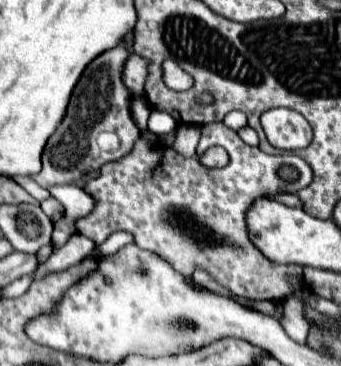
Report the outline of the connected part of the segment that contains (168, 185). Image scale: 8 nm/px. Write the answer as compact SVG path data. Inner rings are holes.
M222 122L202 124L200 130L202 136L192 158L184 158L170 148L150 148L140 138L128 156L104 166L100 176L84 186L98 204L86 218L78 220L78 234L102 244L114 230L128 230L134 234L138 246L160 254L182 274L190 276L200 266L238 296L282 302L292 294L286 276L302 276L300 266L276 266L268 258L262 258L252 242L248 242L244 210L252 198L276 192L294 194L310 184L313 172L295 154L273 156L258 150L258 146L248 146ZM210 146L222 146L228 152L230 162L224 168L206 168L200 162L200 156ZM282 166L292 166L298 178L280 178L278 168Z

